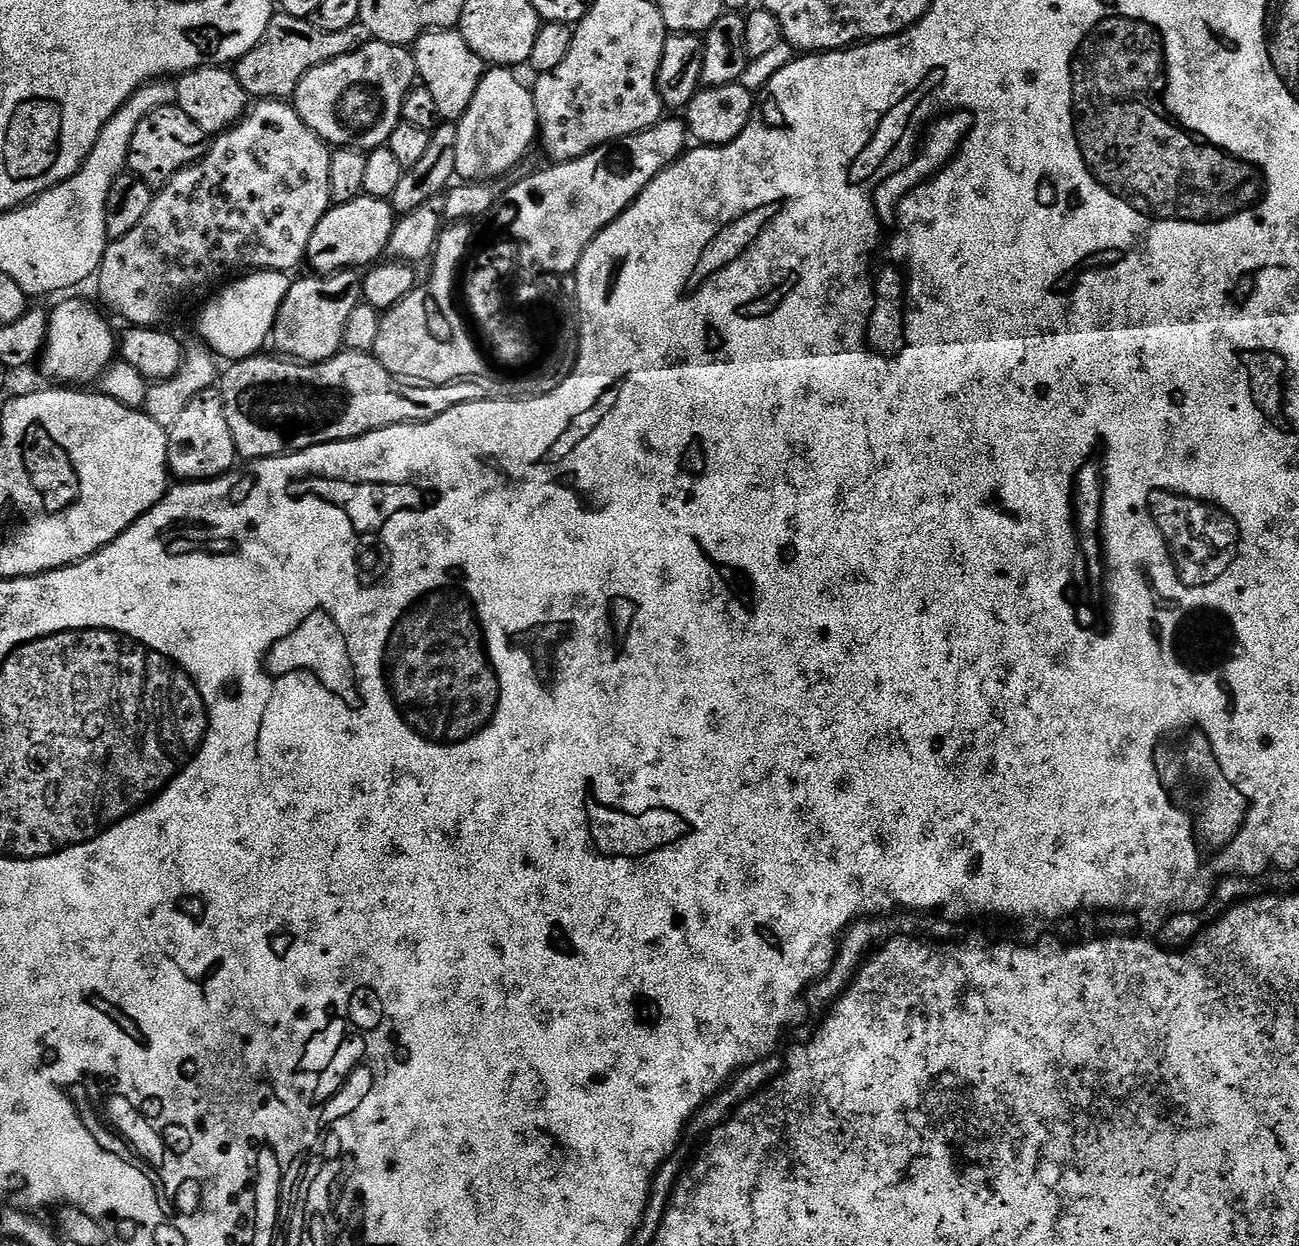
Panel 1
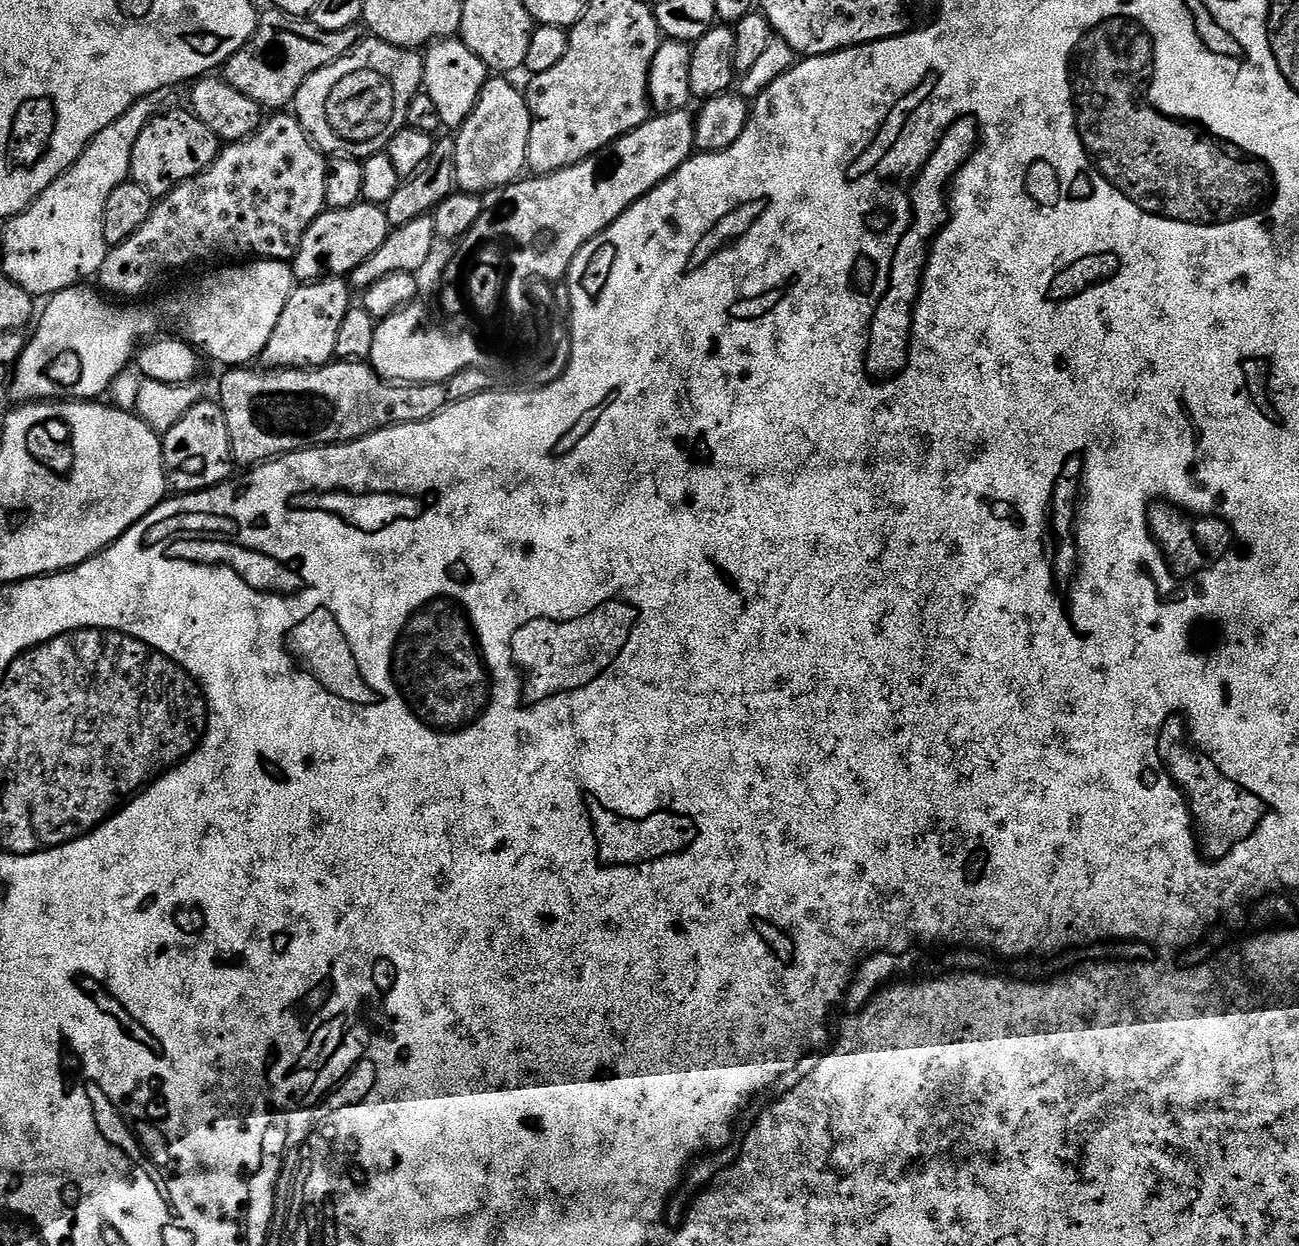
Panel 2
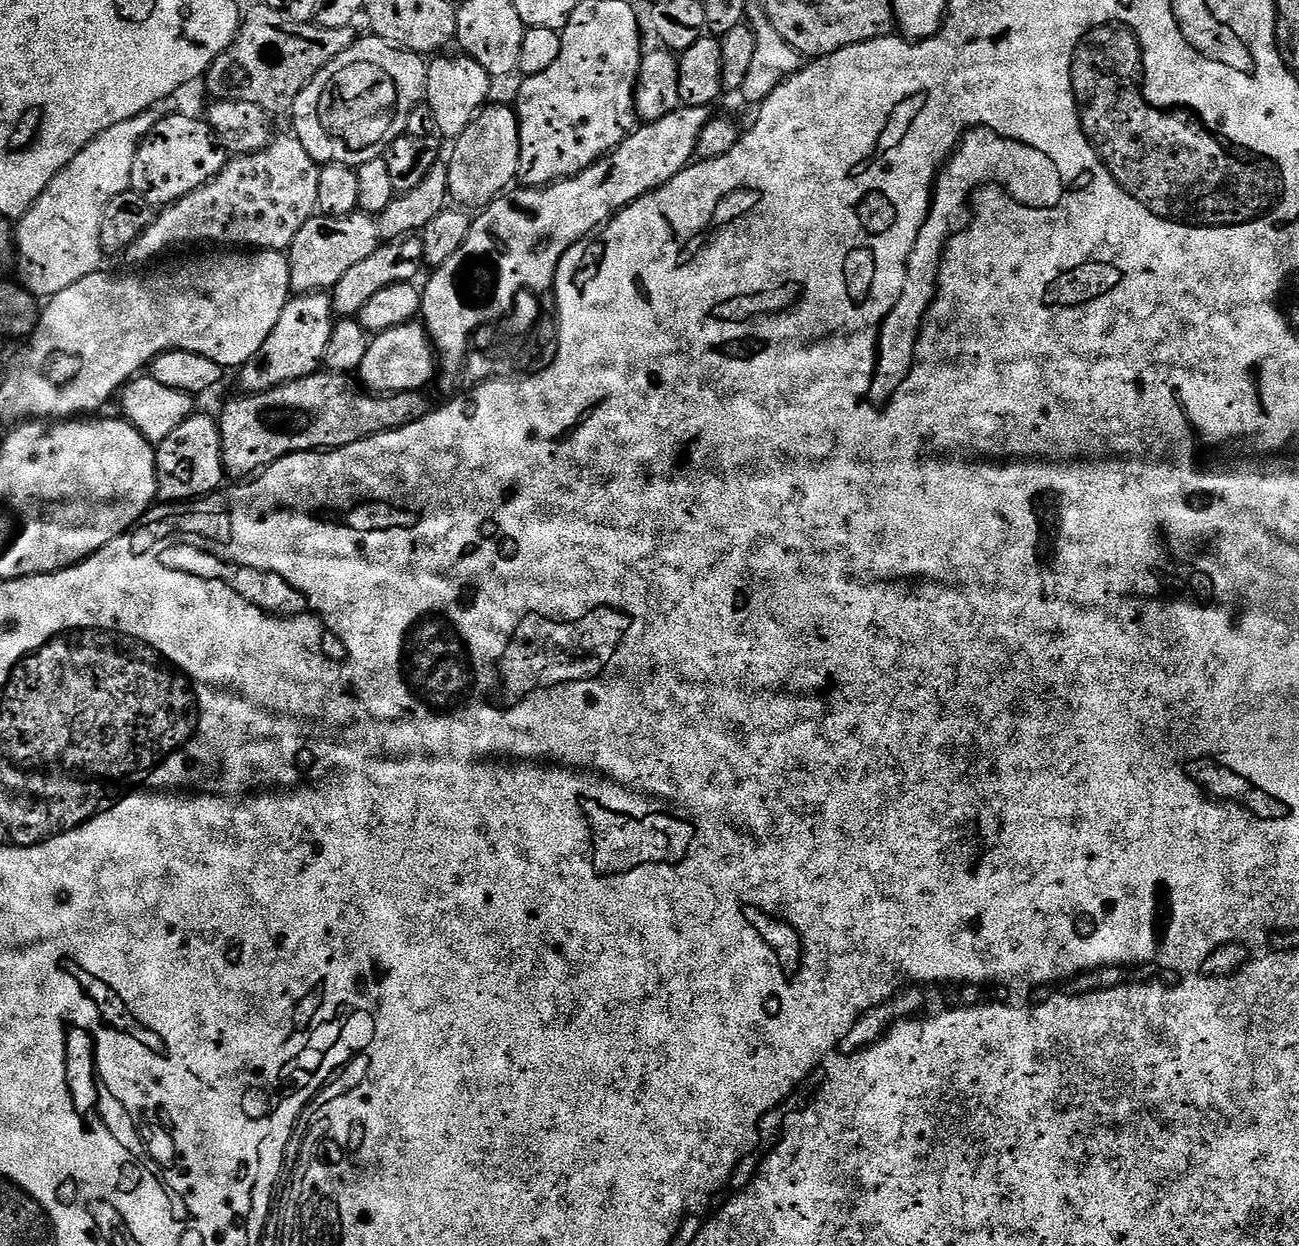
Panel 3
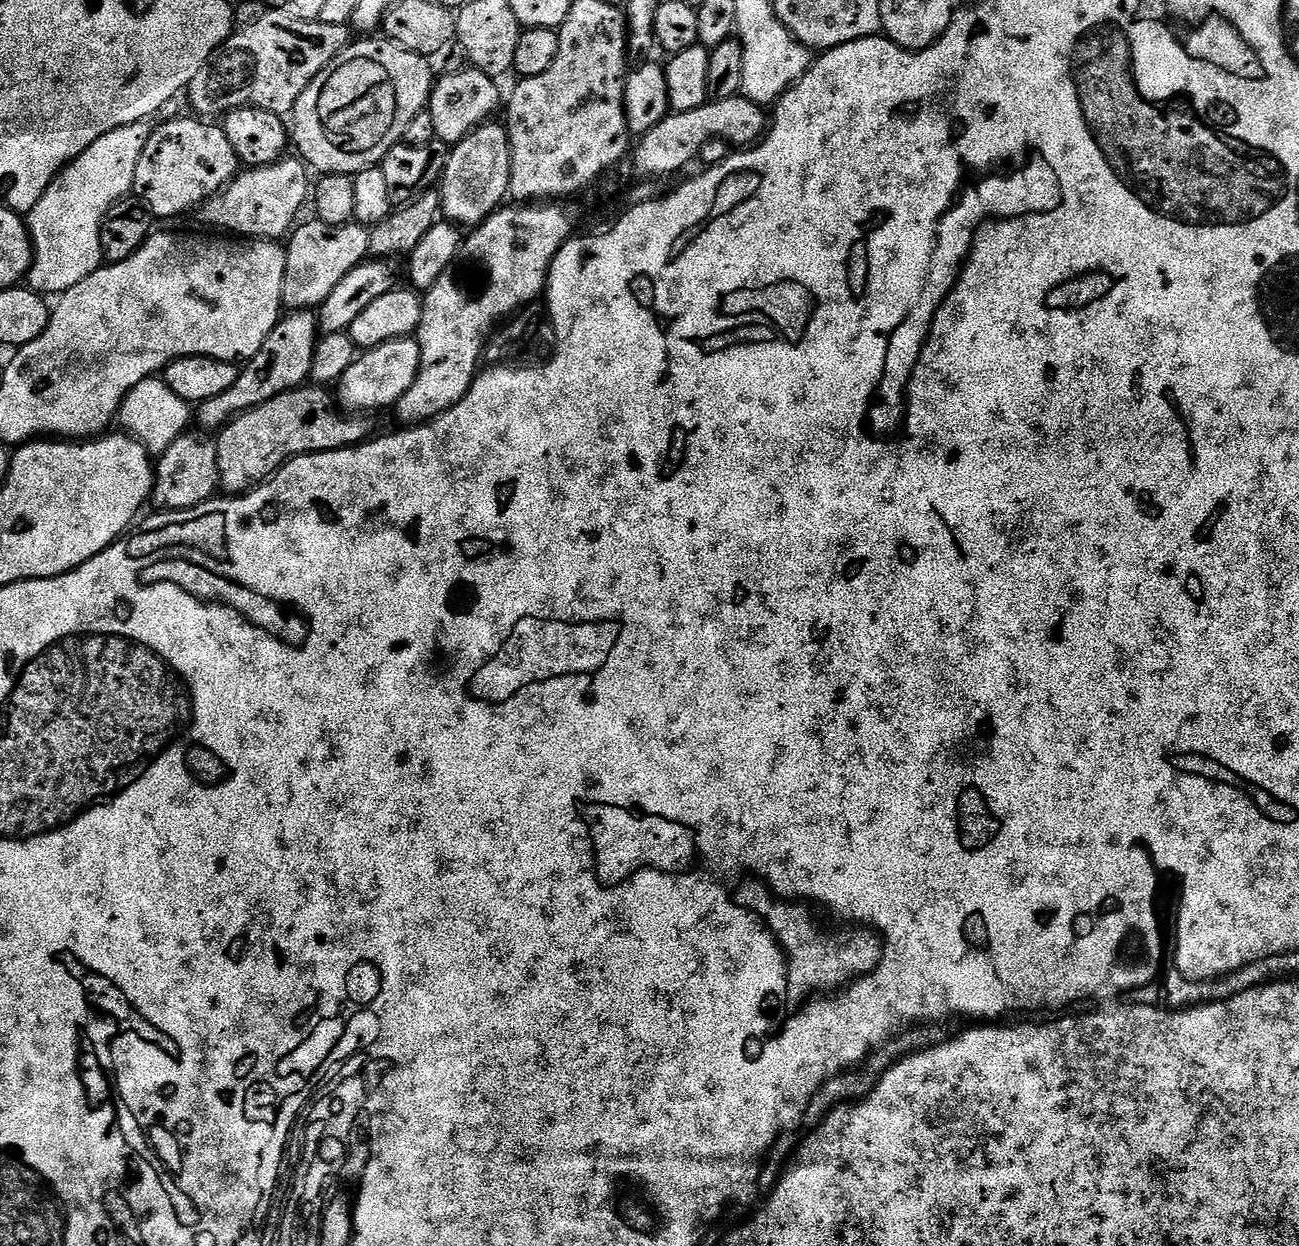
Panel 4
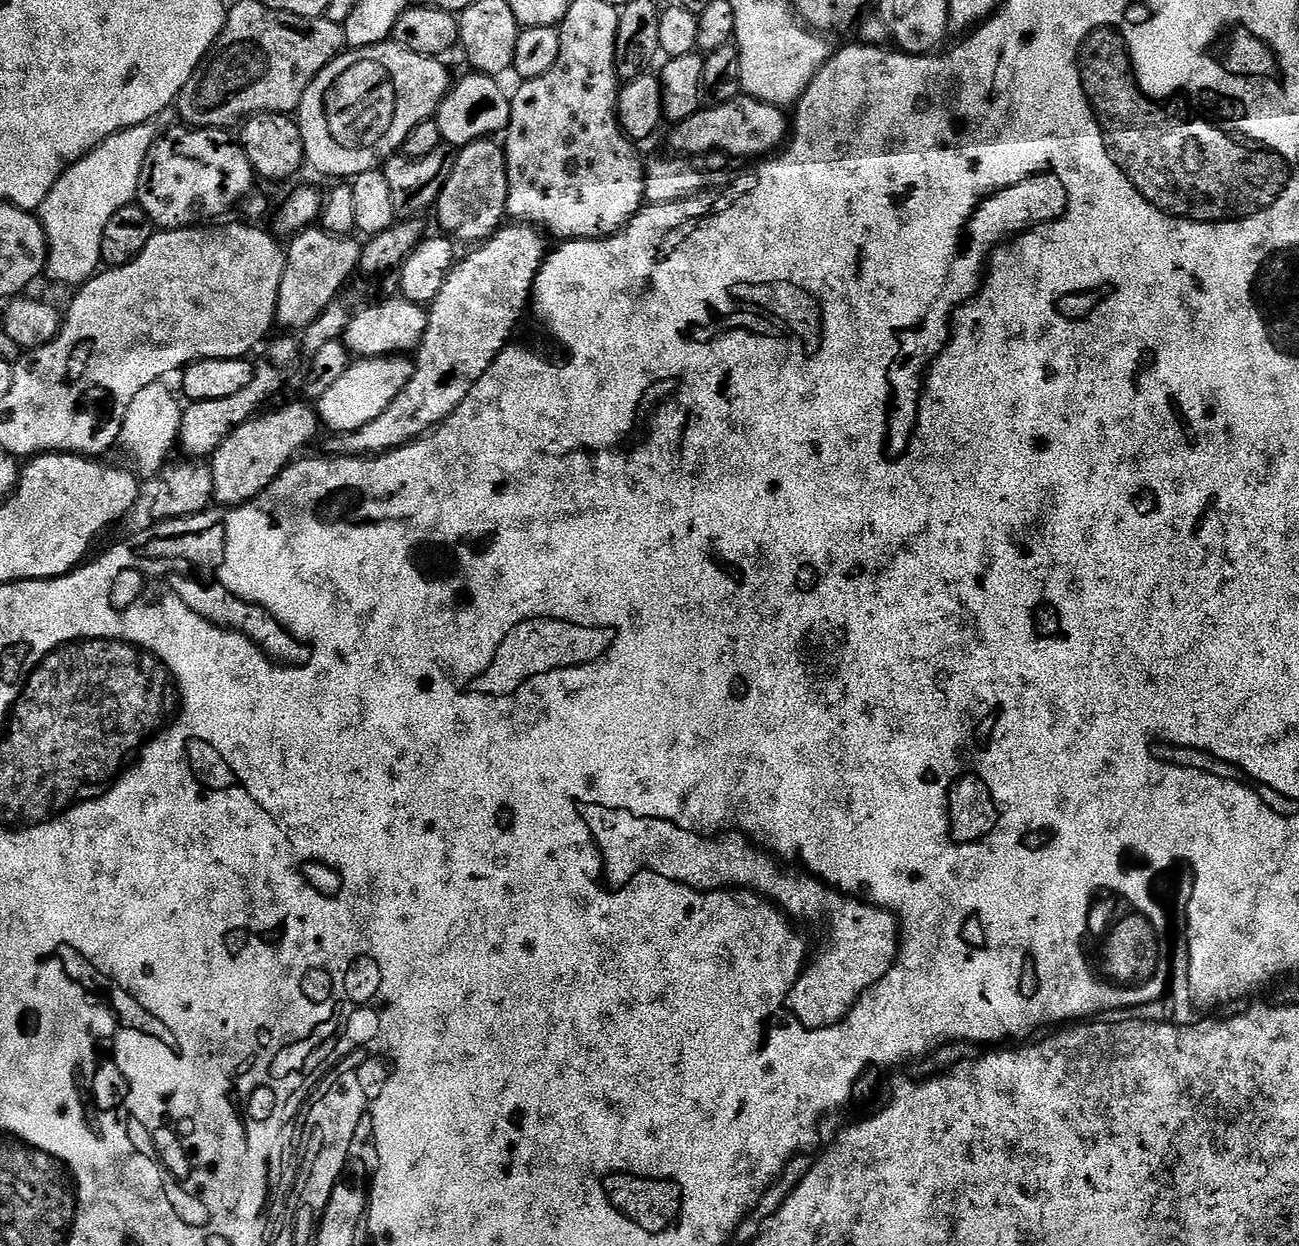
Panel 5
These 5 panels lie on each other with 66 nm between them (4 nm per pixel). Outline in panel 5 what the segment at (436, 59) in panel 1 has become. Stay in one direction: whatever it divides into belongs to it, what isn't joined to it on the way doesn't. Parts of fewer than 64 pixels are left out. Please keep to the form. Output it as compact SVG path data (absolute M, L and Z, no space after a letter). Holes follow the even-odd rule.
M471 75L462 77L457 84L455 81L449 87L447 94L444 95L444 100L440 103L440 109L434 117L438 122L441 141L452 145L457 150L479 140L496 138L507 133L510 122L512 102L509 93L507 91L504 93L496 85L499 83L491 76Z

